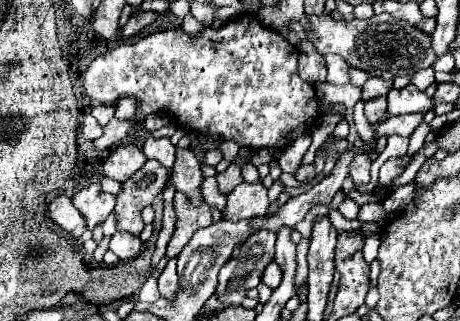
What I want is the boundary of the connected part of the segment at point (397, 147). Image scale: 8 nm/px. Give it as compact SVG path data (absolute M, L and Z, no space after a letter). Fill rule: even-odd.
M392 135L388 137L385 150L380 154L380 156L372 163L371 166L371 180L370 183L364 186L356 185L356 189L361 193L371 192L378 182L379 170L381 166L390 157L399 157L406 154L409 146L409 137L402 137L399 135Z

